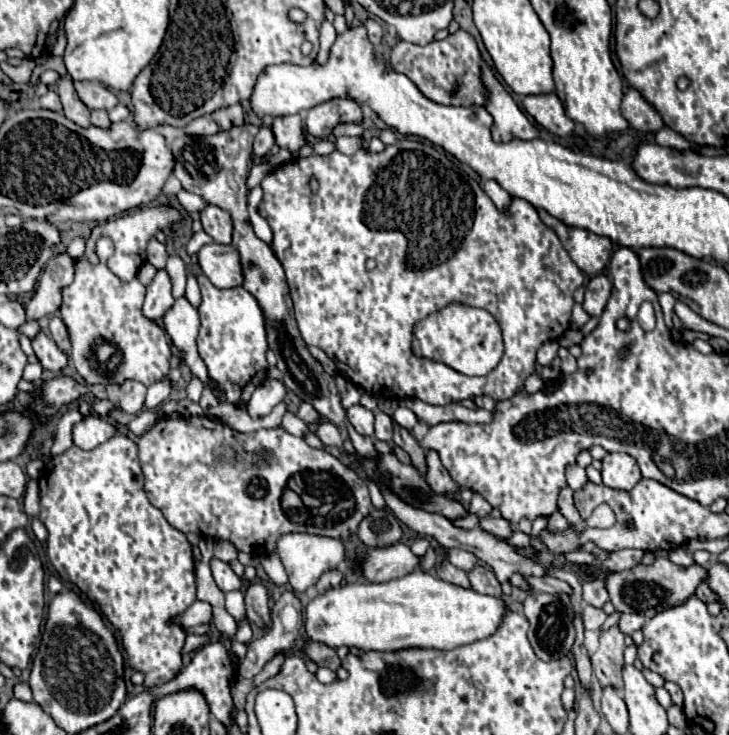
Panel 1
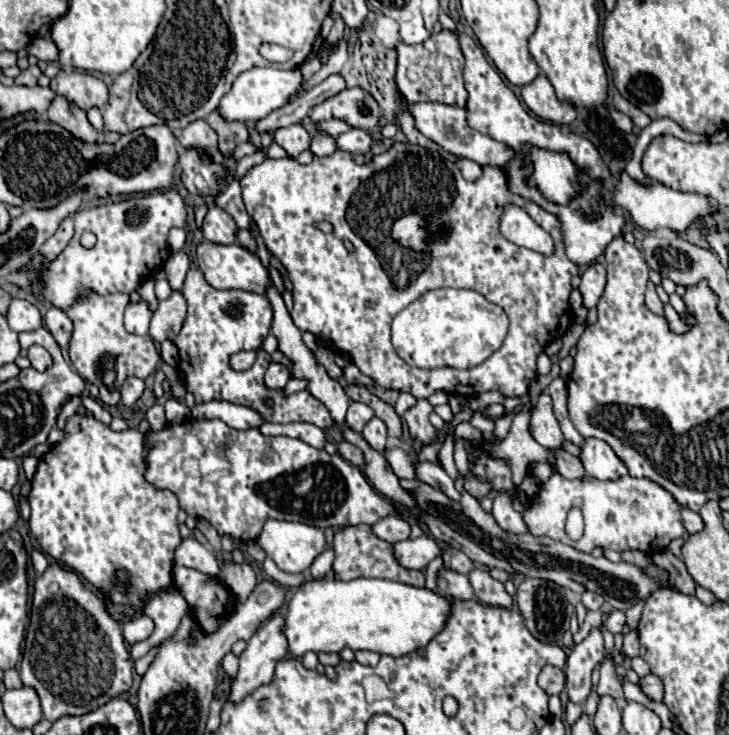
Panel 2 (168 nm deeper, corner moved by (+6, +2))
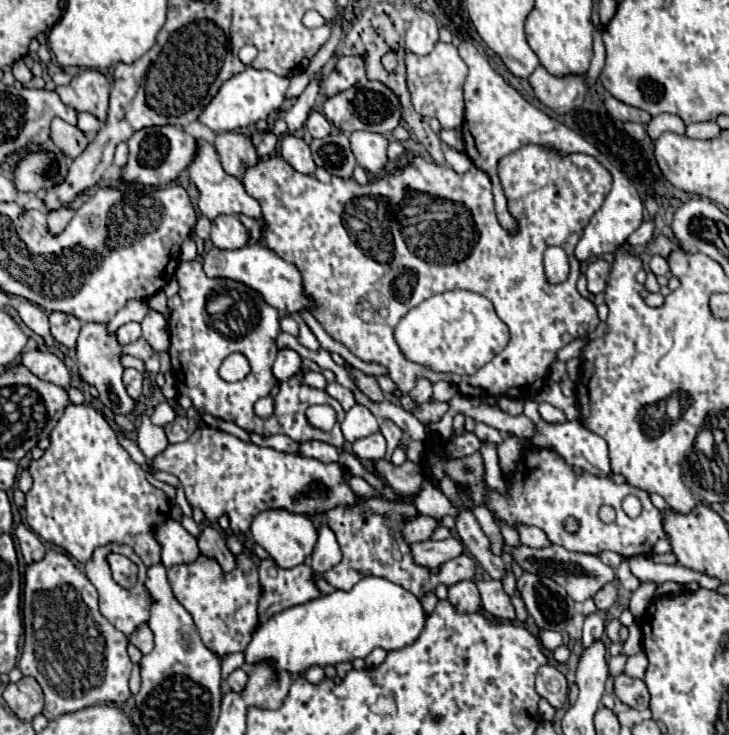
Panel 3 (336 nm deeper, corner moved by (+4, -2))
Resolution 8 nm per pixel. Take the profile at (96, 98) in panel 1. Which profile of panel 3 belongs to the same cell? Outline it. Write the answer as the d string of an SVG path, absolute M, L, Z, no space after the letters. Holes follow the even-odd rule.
M86 69L84 73L76 75L68 85L56 87L56 93L66 105L74 107L76 111L88 111L98 121L106 121L110 83L100 71Z

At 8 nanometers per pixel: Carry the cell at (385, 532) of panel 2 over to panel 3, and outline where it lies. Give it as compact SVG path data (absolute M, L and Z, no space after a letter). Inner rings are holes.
M418 515L414 521L408 521L404 527L402 527L402 537L408 545L412 543L418 543L418 541L426 541L430 539L432 531L438 527L438 523L432 519L432 517L424 517L424 515Z

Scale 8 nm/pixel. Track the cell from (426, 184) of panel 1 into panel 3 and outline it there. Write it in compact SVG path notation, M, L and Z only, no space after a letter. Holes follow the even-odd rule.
M526 145L514 153L508 155L510 159L504 159L506 163L512 163L512 165L502 165L500 167L500 177L502 177L502 187L504 187L504 193L508 197L508 205L510 205L510 211L518 217L518 223L520 223L520 231L518 235L508 235L498 219L496 219L496 213L494 213L494 197L492 197L492 185L490 185L490 177L486 173L482 173L482 169L478 167L472 167L468 173L464 175L458 175L454 169L446 167L446 165L436 165L436 163L430 163L422 157L414 157L406 167L400 167L396 169L394 173L390 175L384 175L384 177L378 177L366 185L358 185L352 177L350 179L344 179L344 177L332 177L330 183L320 183L316 177L312 175L304 175L304 173L298 173L290 167L288 161L284 161L280 155L272 155L268 159L258 159L256 165L248 167L244 177L242 177L242 185L246 189L246 193L250 193L250 197L254 197L260 207L262 207L262 221L264 221L264 243L268 249L272 249L278 257L282 257L284 261L290 261L294 263L300 273L302 273L302 285L304 285L304 293L312 299L314 307L312 307L312 315L318 319L318 323L324 327L324 331L328 335L332 335L336 341L344 343L352 355L356 355L358 359L366 361L366 363L378 363L382 367L388 369L388 375L390 379L396 383L396 387L402 391L402 393L410 393L414 387L416 387L416 379L424 377L428 379L430 383L438 383L438 381L448 381L448 383L454 383L456 387L460 387L464 383L464 395L468 397L480 397L480 395L492 395L492 397L514 397L514 399L528 399L528 397L534 397L546 383L546 373L550 369L550 365L556 361L556 351L562 349L564 345L568 345L570 341L578 339L578 337L584 337L586 333L594 331L596 325L600 323L598 315L596 315L596 307L584 299L578 291L576 291L576 281L580 277L580 263L576 261L574 257L574 247L578 243L578 239L582 237L582 231L586 227L586 223L590 221L590 217L602 207L610 187L612 187L612 177L610 173L590 155L568 155L568 157L560 157L558 153L554 151L548 151L546 147L538 147L538 145ZM546 245L558 245L566 251L568 259L570 259L570 275L566 281L562 283L550 283L546 277L544 277L544 265L542 265L542 253L546 249ZM452 289L466 289L466 291L474 291L474 293L480 293L484 295L486 299L490 299L496 307L496 313L498 317L508 325L510 329L510 343L504 351L500 351L492 361L488 361L476 375L470 375L470 377L460 377L460 375L446 375L446 373L434 373L422 365L416 365L416 363L410 363L404 359L404 355L400 353L396 341L394 341L394 327L398 325L400 317L404 317L414 305L418 305L420 301L428 299L432 293L442 293L442 291L452 291Z

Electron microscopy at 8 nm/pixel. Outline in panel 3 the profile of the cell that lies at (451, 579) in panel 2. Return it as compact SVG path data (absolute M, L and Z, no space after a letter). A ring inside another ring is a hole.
M458 581L448 587L448 601L460 613L474 613L480 609L478 587L474 581Z

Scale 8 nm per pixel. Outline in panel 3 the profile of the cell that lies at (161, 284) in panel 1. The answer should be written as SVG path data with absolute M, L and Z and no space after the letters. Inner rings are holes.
M126 323L126 325L122 325L118 331L118 341L122 343L122 345L126 345L126 343L132 343L132 341L136 341L136 339L140 339L142 337L142 327L140 327L140 323Z

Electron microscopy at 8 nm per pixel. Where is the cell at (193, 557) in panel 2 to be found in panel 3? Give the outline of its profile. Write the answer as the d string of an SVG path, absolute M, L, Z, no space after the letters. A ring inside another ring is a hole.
M168 519L156 529L156 539L162 545L162 563L166 569L196 561L200 557L198 541L178 523Z

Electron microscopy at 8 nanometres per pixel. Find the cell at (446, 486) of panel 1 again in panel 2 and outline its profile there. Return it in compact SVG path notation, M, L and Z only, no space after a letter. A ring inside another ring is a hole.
M418 399L414 407L404 411L402 419L408 423L410 435L412 435L412 449L418 451L422 445L432 443L436 439L436 429L430 425L428 415L432 413L432 405L426 399Z

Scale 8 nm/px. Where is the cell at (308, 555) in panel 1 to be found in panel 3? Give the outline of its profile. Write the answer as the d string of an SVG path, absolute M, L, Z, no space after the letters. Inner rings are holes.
M270 509L270 511L256 515L250 531L252 531L254 541L260 547L264 547L270 553L270 557L276 561L276 565L282 569L292 569L292 567L306 563L306 559L310 557L310 553L314 551L314 545L318 541L318 531L308 517L294 515L294 513L288 513L282 509Z

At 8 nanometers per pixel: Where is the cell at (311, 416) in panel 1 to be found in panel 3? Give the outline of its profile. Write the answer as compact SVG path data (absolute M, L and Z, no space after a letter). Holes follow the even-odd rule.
M198 261L180 263L176 279L180 283L180 291L168 299L168 305L172 307L168 353L172 359L172 373L178 381L178 393L190 397L198 413L210 413L224 421L234 421L238 427L264 437L284 433L298 443L320 439L334 447L342 447L344 435L340 431L340 423L344 419L344 411L340 403L326 395L326 391L302 385L302 373L294 375L286 383L278 383L272 375L272 363L276 359L276 335L280 331L278 311L270 307L260 293L242 283L206 277ZM236 351L246 355L252 369L246 375L246 381L228 383L220 377L218 369L222 361ZM270 393L274 397L274 413L268 419L260 419L252 407L256 399ZM312 405L330 405L338 413L338 421L332 431L320 431L308 423L306 409Z

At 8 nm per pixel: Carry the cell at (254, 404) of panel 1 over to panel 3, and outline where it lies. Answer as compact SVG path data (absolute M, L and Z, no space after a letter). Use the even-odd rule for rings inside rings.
M292 349L278 351L278 357L276 357L274 367L272 367L272 373L280 383L288 381L296 373L300 373L300 369L302 369L302 361L300 361L300 355L296 351L292 351Z

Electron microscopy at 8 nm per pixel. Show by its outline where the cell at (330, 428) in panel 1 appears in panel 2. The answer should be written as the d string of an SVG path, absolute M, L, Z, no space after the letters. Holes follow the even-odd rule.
M342 441L342 443L338 443L338 453L340 453L346 461L350 461L352 465L364 469L366 459L364 459L364 453L362 453L356 445L352 445L352 443L348 443L348 441Z

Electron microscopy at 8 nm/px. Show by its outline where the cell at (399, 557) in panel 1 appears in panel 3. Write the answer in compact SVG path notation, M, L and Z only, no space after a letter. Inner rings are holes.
M454 537L444 539L444 541L422 541L422 543L414 543L410 545L412 551L412 559L416 565L420 567L438 567L454 557L458 557L460 553L464 553L464 545L460 541L456 541Z

